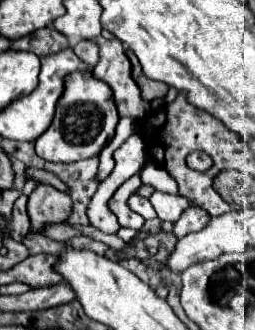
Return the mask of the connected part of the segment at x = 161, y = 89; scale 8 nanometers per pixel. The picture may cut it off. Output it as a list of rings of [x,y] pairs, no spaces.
[[[127,51],[127,57],[133,65],[133,79],[137,81],[137,85],[141,87],[141,93],[143,93],[143,99],[145,101],[155,101],[159,97],[163,97],[167,93],[167,85],[163,85],[161,81],[151,81],[147,77],[143,77],[143,71],[141,71],[141,65],[139,65],[139,59],[135,57],[135,53]]]

